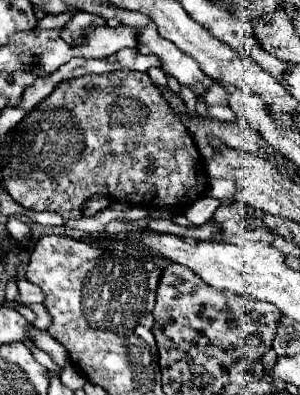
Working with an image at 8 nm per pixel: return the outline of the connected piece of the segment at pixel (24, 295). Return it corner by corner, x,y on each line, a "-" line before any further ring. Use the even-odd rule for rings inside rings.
19,279
19,281
17,281
17,287
19,287
19,297
17,297
17,303
21,303
21,305
43,303
45,295
43,295
43,291
41,291
37,285
29,283
27,279

